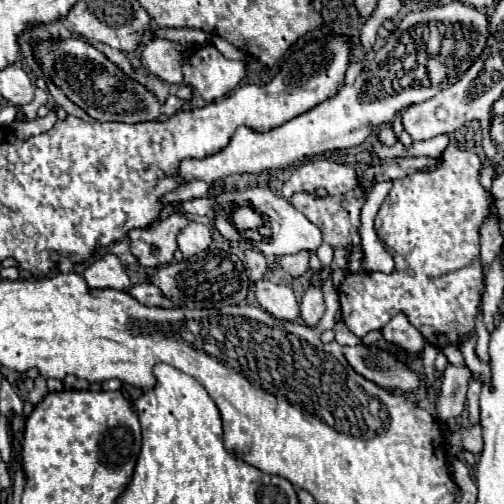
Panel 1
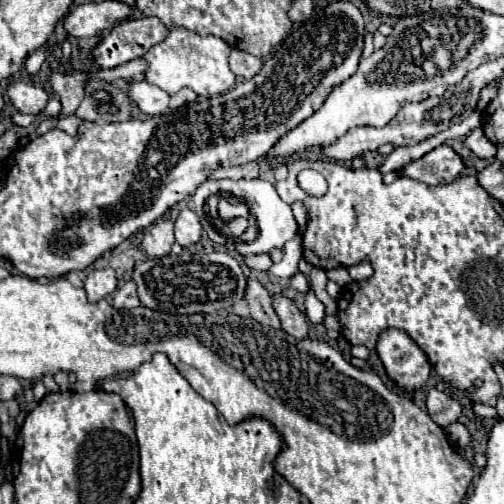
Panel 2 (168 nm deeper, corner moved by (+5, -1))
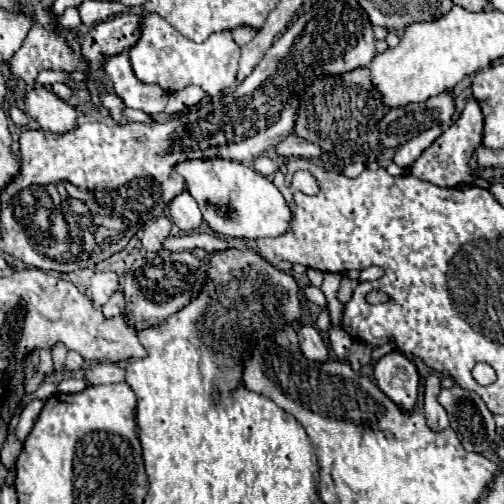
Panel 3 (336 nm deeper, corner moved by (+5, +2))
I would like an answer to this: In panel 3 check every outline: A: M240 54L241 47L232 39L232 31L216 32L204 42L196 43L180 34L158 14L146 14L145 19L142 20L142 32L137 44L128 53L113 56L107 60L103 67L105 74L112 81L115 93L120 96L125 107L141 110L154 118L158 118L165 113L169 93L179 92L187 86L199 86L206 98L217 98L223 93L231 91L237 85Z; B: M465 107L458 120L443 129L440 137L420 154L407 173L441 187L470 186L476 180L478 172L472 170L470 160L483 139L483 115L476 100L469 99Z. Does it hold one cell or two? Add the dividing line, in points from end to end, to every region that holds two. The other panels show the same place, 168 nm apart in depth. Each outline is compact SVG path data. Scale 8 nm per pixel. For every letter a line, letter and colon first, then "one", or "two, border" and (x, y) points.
A: two, border (127, 53), (133, 73), (139, 79), (146, 83), (157, 83), (168, 93)
B: one

